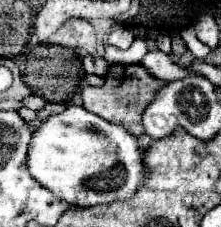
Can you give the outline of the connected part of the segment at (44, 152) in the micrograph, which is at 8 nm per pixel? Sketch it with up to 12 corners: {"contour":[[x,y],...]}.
{"contour":[[70,104],[28,150],[72,206],[130,200],[148,172],[122,126]]}

